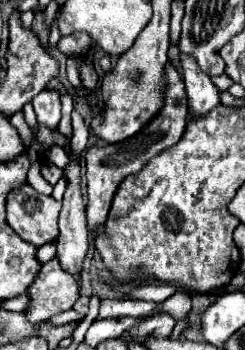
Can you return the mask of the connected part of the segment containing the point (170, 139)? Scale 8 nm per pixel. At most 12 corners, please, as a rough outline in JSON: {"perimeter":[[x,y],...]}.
{"perimeter":[[180,73],[166,105],[138,135],[84,155],[94,237],[120,181],[176,145],[188,123]]}

